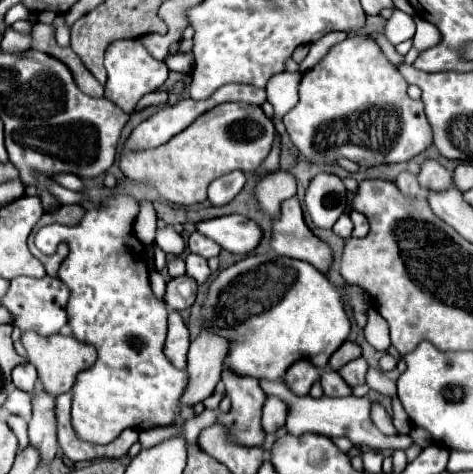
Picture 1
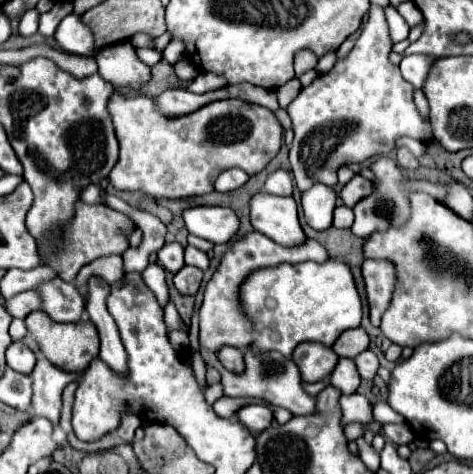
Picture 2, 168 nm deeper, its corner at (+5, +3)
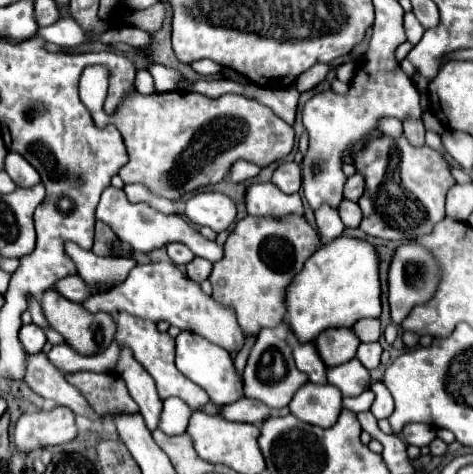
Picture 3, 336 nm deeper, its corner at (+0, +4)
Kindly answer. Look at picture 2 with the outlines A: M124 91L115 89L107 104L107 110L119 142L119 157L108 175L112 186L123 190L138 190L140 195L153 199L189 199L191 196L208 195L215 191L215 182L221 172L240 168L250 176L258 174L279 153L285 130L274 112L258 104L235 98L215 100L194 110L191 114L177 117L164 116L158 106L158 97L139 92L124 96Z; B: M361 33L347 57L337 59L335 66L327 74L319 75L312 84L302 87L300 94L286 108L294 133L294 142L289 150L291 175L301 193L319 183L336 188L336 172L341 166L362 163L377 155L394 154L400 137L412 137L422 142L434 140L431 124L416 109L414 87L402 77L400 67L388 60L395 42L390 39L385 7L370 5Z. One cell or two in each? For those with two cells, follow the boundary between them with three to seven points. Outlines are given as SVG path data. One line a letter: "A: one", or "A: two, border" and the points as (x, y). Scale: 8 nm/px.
A: one
B: one

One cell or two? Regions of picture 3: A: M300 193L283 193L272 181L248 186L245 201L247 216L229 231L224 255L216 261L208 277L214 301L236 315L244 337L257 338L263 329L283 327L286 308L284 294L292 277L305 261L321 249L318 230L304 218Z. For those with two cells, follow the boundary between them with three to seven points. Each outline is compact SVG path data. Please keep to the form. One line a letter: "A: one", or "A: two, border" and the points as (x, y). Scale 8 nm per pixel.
A: two, border (248, 214), (272, 218), (282, 218), (291, 214), (303, 217)

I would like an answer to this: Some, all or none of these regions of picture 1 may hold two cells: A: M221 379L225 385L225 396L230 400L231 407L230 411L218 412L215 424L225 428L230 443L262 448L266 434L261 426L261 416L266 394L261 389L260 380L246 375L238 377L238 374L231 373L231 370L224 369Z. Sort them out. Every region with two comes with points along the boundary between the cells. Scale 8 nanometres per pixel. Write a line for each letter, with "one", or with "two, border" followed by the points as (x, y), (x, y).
A: one

